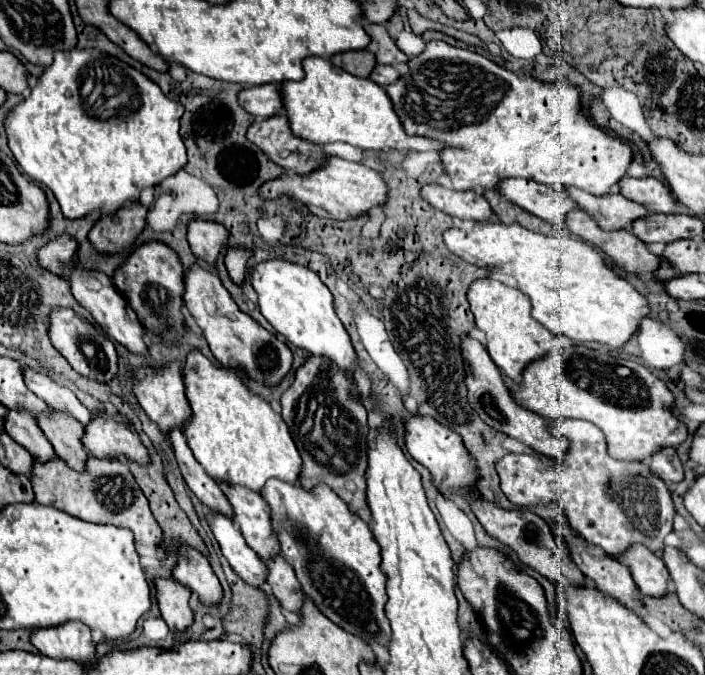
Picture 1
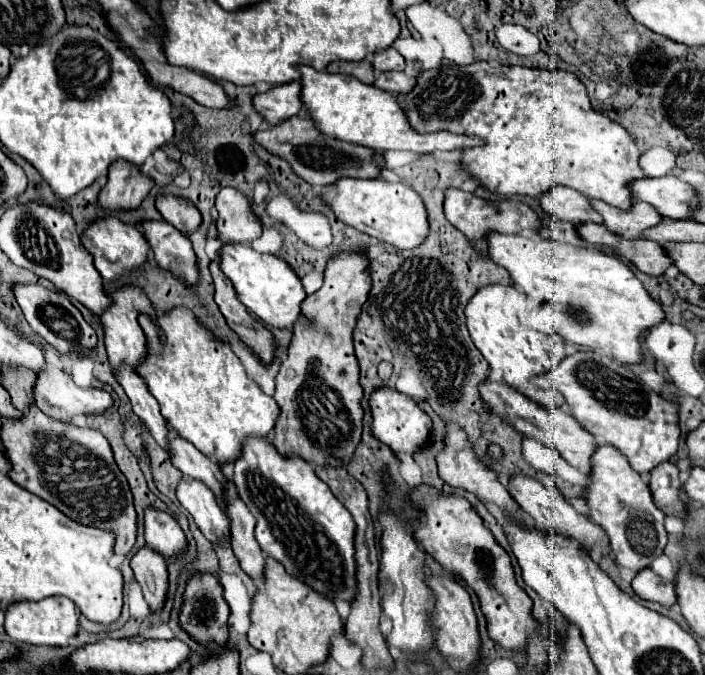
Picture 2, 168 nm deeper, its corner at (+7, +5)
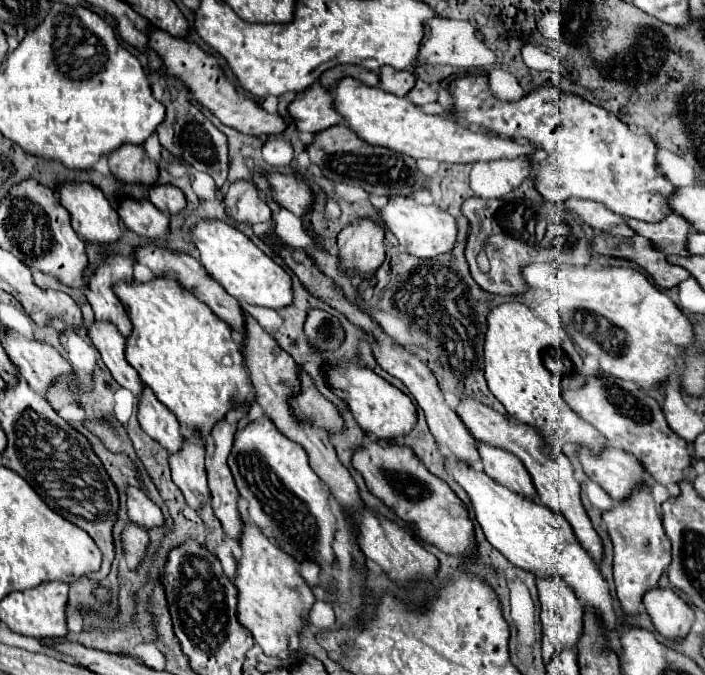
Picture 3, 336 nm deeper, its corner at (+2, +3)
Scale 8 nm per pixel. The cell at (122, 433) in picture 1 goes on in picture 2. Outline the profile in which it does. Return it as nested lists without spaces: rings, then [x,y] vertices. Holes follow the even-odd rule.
[[[45,365],[37,371],[35,381],[35,405],[39,405],[41,411],[45,411],[49,417],[59,421],[71,421],[73,415],[89,415],[89,413],[103,413],[107,407],[111,407],[113,399],[107,391],[93,389],[93,387],[79,387],[73,383],[71,375],[53,367]]]

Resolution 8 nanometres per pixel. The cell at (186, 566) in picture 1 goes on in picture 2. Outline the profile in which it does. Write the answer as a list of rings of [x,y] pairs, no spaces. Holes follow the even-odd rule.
[[[147,507],[143,529],[145,529],[147,545],[151,549],[159,551],[161,555],[173,557],[173,555],[179,555],[181,551],[185,551],[185,547],[187,547],[187,541],[185,541],[185,535],[183,535],[181,527],[165,511]]]

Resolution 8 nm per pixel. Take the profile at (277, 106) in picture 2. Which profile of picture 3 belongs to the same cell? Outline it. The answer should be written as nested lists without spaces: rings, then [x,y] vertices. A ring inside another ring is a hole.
[[[314,83],[306,91],[300,93],[288,105],[290,117],[296,121],[298,131],[322,131],[324,127],[332,127],[332,123],[340,123],[342,119],[334,113],[332,95],[320,85]]]

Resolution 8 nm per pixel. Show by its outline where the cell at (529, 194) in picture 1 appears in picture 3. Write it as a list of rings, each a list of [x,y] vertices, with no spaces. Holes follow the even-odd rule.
[[[572,197],[572,199],[566,201],[566,209],[574,211],[592,229],[600,229],[600,231],[606,231],[610,235],[624,235],[624,237],[632,237],[634,235],[634,231],[624,223],[624,217],[608,211],[600,203]]]

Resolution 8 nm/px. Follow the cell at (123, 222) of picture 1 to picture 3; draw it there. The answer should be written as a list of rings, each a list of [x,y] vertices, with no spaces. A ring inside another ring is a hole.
[[[124,147],[108,157],[112,175],[122,183],[142,183],[154,187],[158,181],[158,167],[146,157],[142,147]]]

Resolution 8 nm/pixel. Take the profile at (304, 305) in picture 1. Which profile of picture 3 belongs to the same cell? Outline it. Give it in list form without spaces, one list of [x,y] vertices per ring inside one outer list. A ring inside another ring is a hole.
[[[206,219],[192,229],[192,237],[204,267],[242,305],[258,305],[278,311],[292,303],[292,277],[236,227],[218,219]]]

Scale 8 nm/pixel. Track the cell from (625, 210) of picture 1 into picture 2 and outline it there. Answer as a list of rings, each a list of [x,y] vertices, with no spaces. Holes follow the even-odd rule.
[[[591,201],[591,205],[605,219],[605,227],[623,239],[639,239],[645,229],[659,225],[663,219],[653,205],[643,201],[637,201],[629,211],[615,209],[603,201]]]

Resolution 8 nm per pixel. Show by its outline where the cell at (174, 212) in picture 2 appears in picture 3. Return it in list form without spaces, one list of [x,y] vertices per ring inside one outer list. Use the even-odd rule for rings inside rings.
[[[154,185],[148,197],[166,215],[178,215],[186,209],[186,197],[174,185]]]

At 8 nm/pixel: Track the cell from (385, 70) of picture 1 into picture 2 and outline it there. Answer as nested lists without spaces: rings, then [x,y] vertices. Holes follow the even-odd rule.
[[[387,71],[387,73],[379,73],[373,85],[383,91],[389,91],[393,95],[403,95],[415,87],[415,77],[405,75],[405,73],[397,73],[397,71],[393,71],[393,73]]]

